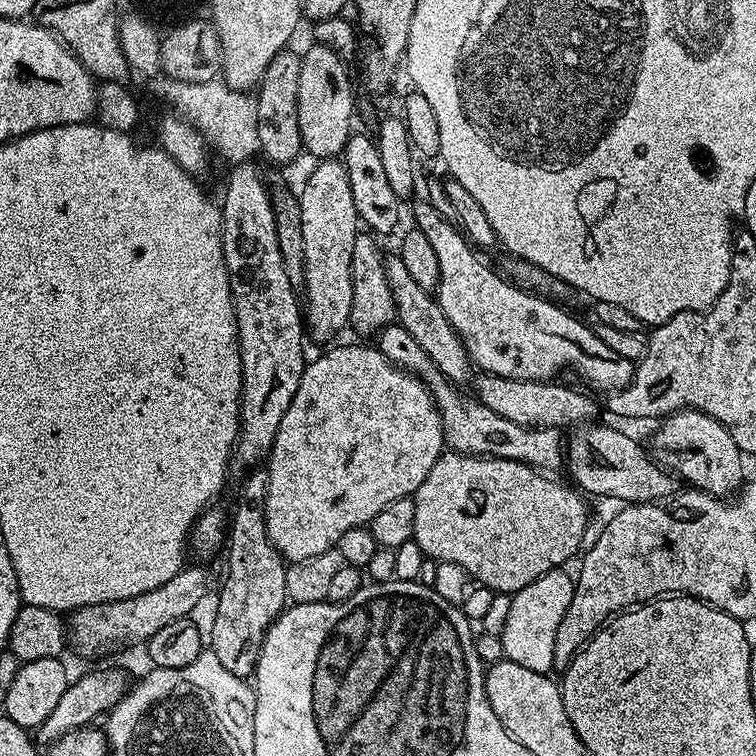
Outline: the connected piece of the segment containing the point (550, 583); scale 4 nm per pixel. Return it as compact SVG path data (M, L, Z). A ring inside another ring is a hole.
M555 568L542 574L542 578L530 582L530 586L511 593L512 601L506 626L502 626L499 635L505 660L518 662L518 666L526 666L526 670L545 674L553 671L558 626L562 622L562 614L566 614L566 606L570 606L570 598L574 598L576 589L573 577L566 573L564 568Z

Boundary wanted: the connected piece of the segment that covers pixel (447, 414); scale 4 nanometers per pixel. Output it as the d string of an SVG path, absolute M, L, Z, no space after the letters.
M398 322L386 325L378 333L378 347L391 364L397 364L402 371L412 373L424 383L442 418L444 443L451 451L461 452L463 456L493 456L513 460L530 464L537 470L552 470L548 468L556 468L559 464L561 467L565 463L566 440L561 429L518 426L518 422L510 422L510 418L494 414L494 410L490 410L479 400L467 400L460 393L461 389L444 377L442 370L434 366L430 354L426 354L426 350L422 350L422 346L418 346L418 342L414 342L414 338L410 338L410 333Z

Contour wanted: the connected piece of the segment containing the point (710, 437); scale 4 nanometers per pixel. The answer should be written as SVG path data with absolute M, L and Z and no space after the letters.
M684 408L659 421L660 429L652 436L650 452L663 467L679 474L685 485L721 498L739 493L745 483L744 460L740 447L730 438L726 426L697 408Z

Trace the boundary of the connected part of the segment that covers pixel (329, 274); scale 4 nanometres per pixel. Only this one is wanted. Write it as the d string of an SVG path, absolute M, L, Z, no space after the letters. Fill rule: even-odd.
M339 159L321 160L308 176L304 189L299 189L298 199L302 210L302 239L306 241L304 259L304 287L302 300L306 305L306 332L316 340L328 340L335 332L349 327L350 302L350 254L354 254L354 238L358 235L358 217L354 197L350 194L350 178L346 178L346 166Z

